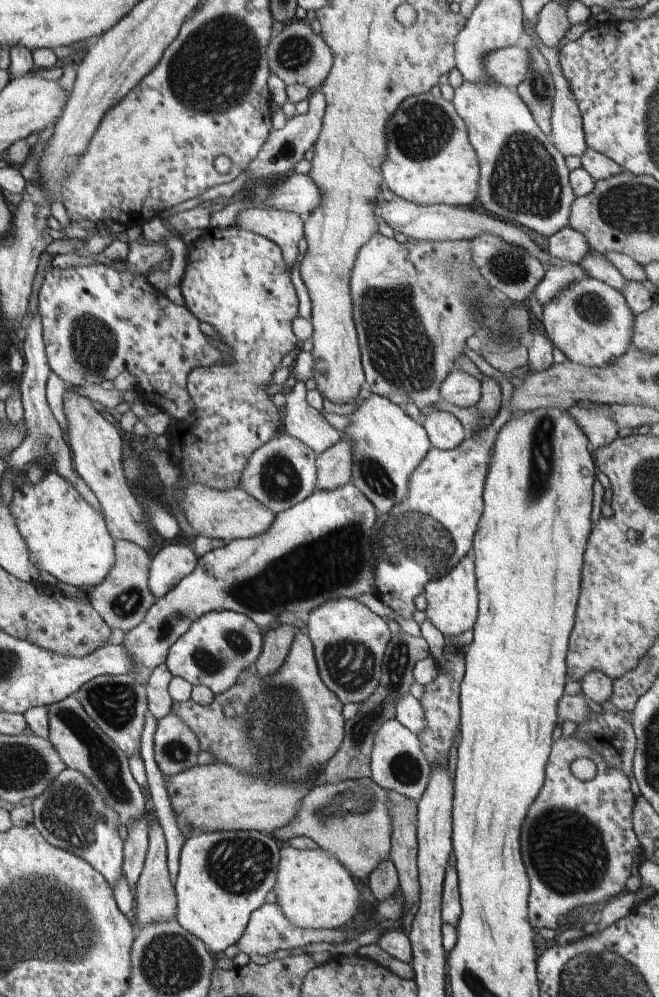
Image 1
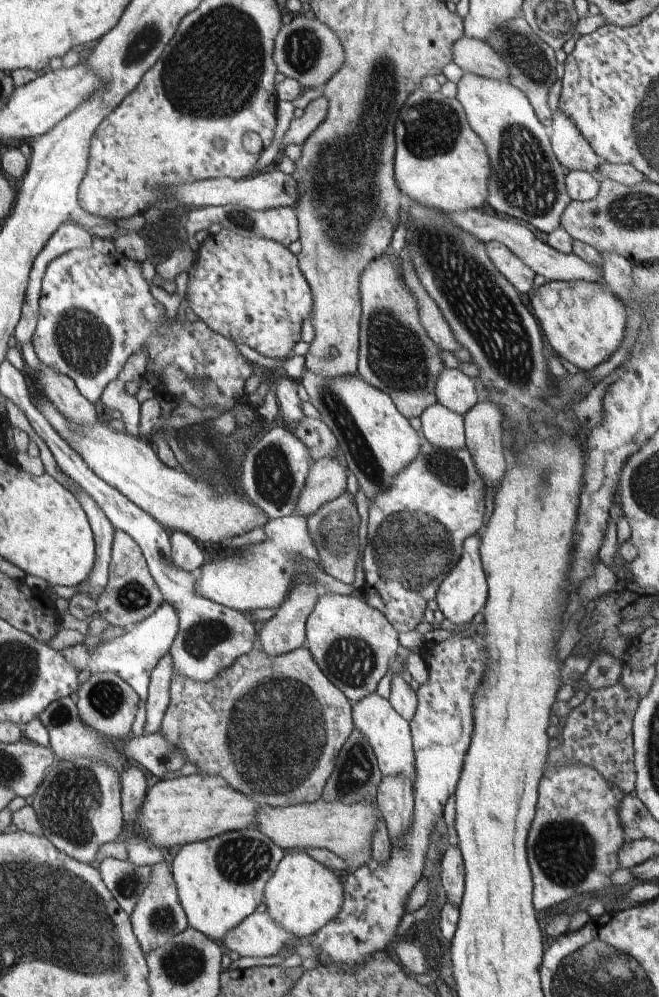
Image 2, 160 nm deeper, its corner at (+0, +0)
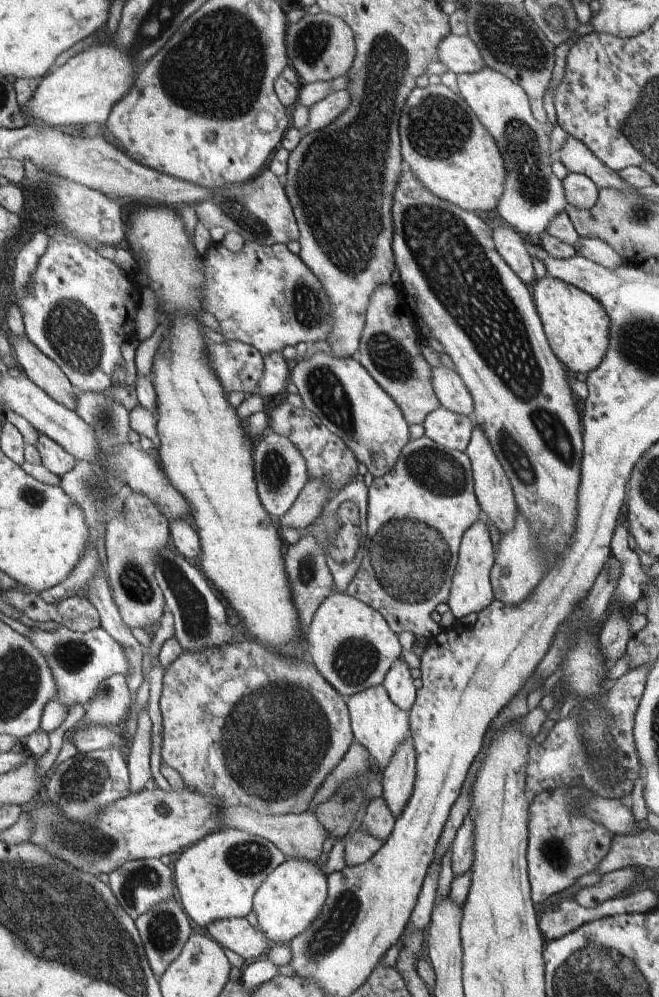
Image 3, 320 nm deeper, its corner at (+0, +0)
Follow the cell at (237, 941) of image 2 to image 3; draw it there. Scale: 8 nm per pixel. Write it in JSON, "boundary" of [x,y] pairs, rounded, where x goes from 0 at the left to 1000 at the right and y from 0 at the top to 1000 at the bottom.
{"boundary":[[[373,921],[328,923],[311,935],[335,949],[370,961],[373,966],[404,958],[413,948],[413,943],[393,930],[385,931]]]}

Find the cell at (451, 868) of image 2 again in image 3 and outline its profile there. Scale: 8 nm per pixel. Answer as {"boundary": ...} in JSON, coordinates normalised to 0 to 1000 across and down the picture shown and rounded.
{"boundary":[[[710,816],[683,849],[683,867],[689,879],[715,873],[719,863],[719,822]]]}

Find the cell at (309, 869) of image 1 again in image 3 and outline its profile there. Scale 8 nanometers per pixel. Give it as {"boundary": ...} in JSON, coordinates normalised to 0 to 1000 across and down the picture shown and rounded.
{"boundary":[[[439,861],[422,869],[388,896],[382,915],[388,917],[392,930],[416,945],[442,945],[449,939],[484,925],[483,917],[496,908],[498,889],[495,879],[472,864]]]}

